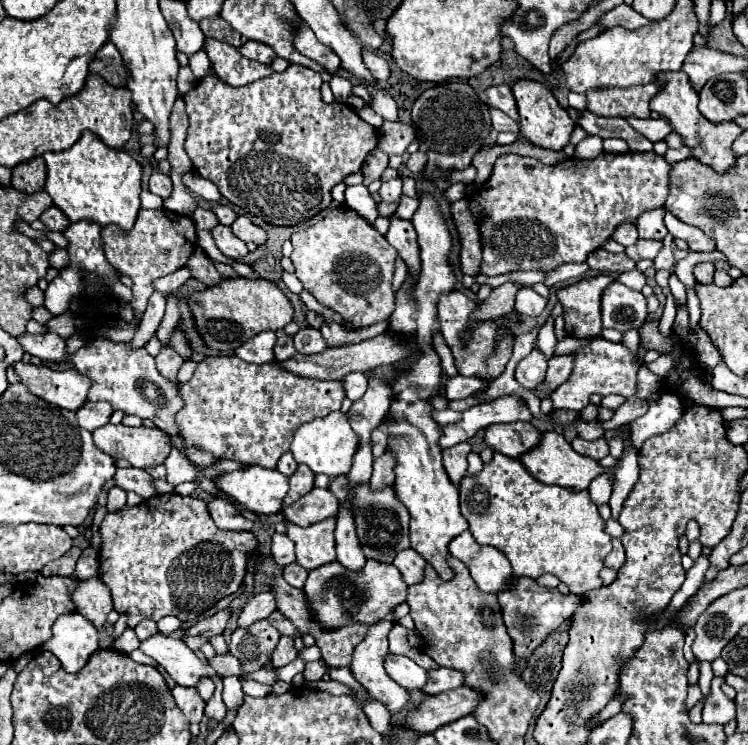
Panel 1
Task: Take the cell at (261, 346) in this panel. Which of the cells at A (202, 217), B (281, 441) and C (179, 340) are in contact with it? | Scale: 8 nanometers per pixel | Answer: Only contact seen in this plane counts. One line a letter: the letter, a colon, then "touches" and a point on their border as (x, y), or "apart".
A: apart
B: touches (251, 362)
C: apart

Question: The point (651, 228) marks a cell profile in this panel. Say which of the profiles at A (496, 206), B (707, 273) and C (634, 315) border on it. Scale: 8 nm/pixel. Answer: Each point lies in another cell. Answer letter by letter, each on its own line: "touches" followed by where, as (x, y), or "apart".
A: touches (647, 211)
B: apart
C: apart

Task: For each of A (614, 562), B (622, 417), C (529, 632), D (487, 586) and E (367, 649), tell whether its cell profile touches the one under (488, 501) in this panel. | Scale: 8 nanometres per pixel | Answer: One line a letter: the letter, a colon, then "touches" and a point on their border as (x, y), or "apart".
A: touches (608, 552)
B: apart
C: touches (525, 576)
D: touches (495, 548)
E: apart

